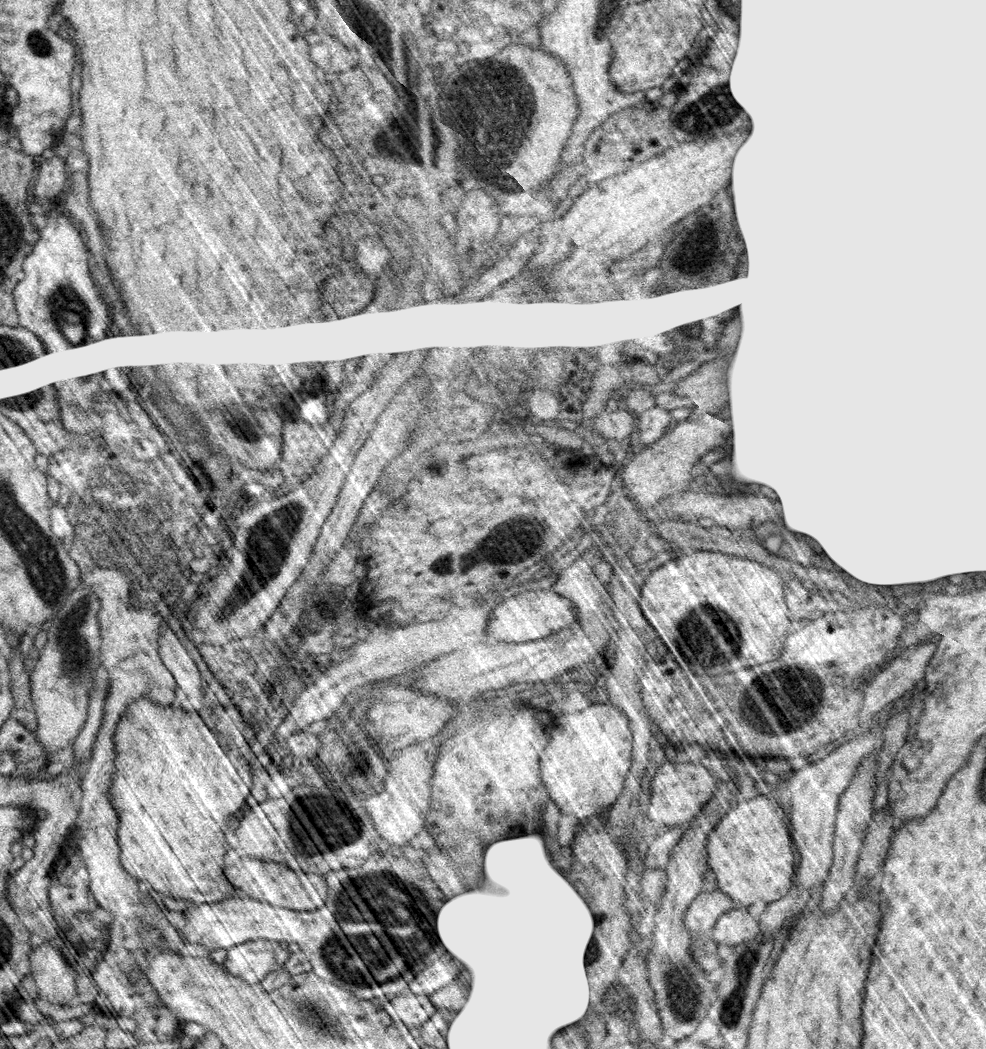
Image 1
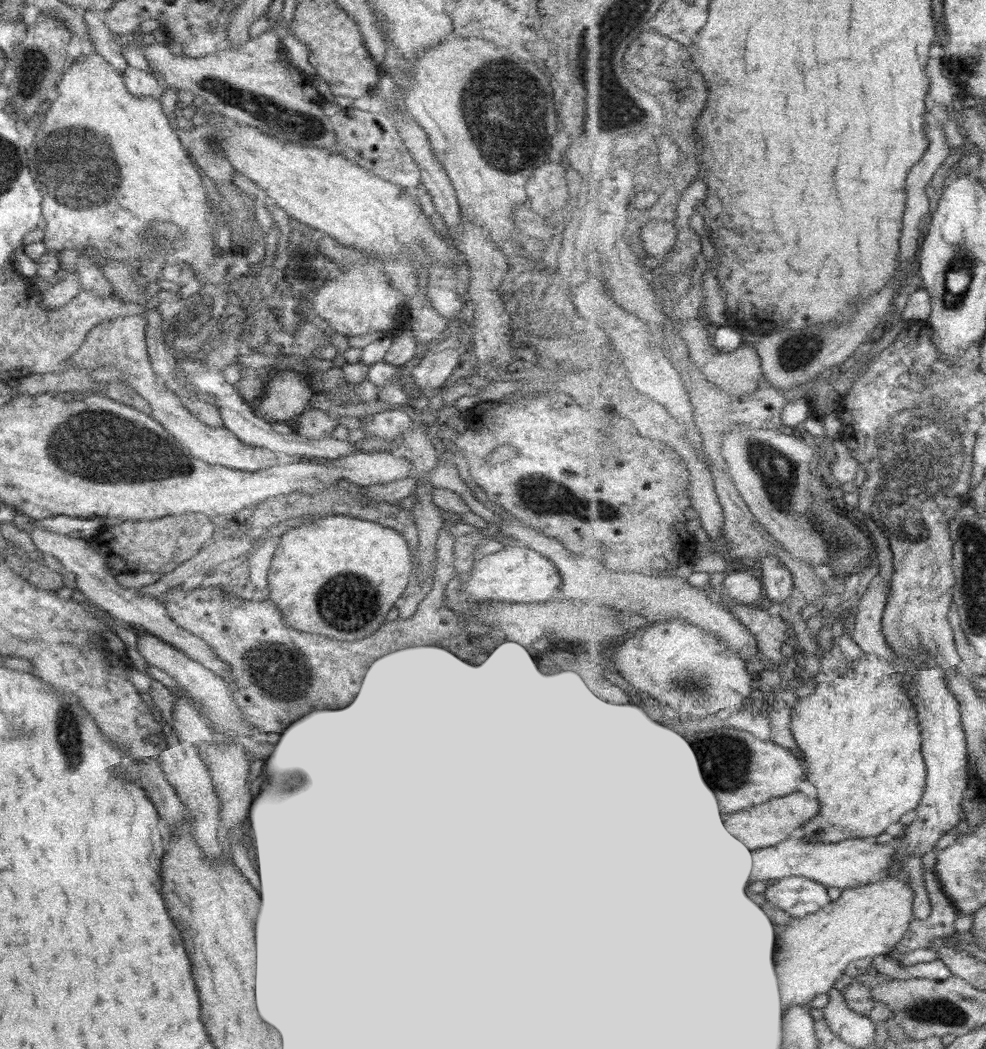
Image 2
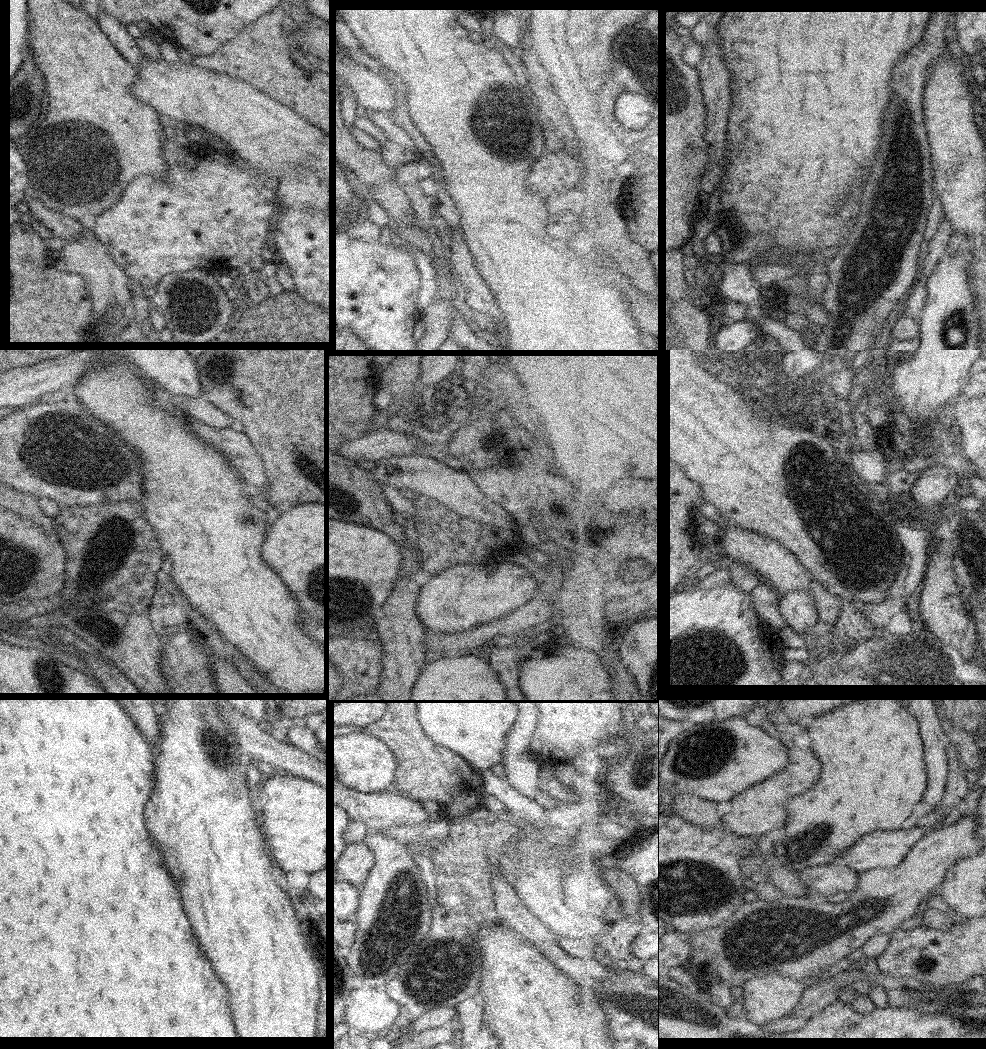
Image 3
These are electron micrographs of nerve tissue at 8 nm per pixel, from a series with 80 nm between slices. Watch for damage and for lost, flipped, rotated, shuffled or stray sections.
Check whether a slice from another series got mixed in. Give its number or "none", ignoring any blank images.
none

